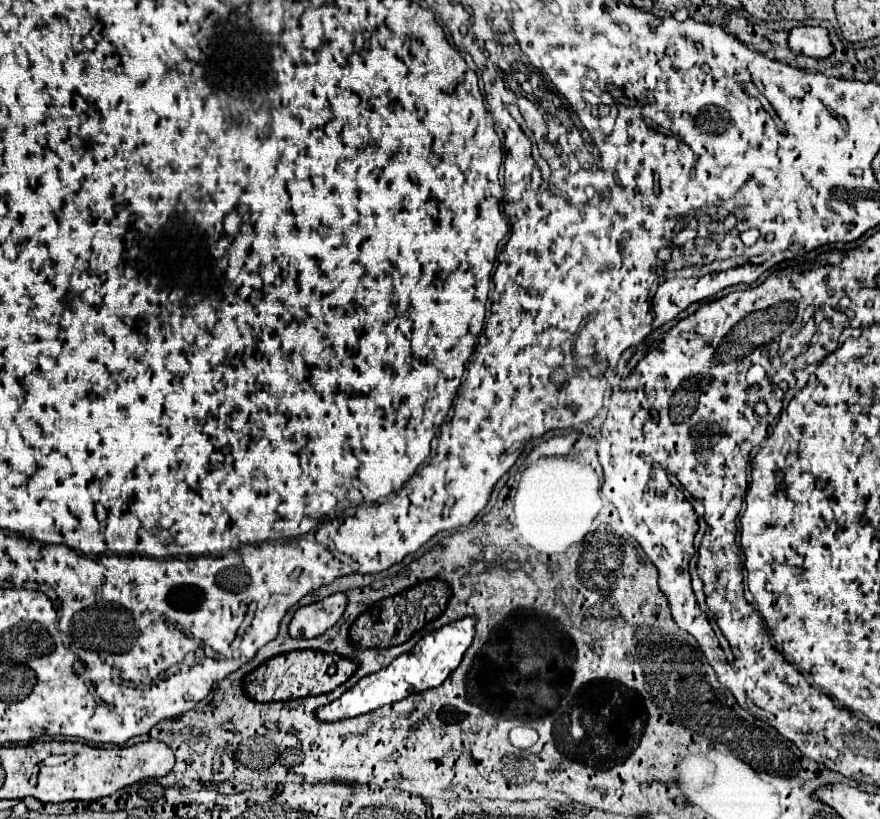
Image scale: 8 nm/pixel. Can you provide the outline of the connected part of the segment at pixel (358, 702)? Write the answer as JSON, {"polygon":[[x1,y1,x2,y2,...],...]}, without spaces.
{"polygon":[[463,618,463,620,457,620,453,624,447,624,447,626,423,636,413,646,411,652,401,654,387,668,361,678,353,688,343,692,341,698,333,700,331,704,319,706,315,710,317,720,321,720,321,722,337,722,337,720,355,718,355,716,367,714,367,712,371,712,375,708,399,702,399,700,407,698,413,692,423,692,423,690,429,690,429,688,437,688,459,666,465,650,471,646,473,624,475,622,471,618]]}

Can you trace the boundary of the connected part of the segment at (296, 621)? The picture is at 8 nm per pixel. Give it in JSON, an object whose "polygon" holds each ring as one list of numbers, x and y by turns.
{"polygon":[[333,594,315,604,301,606,289,624,291,638,309,640,309,638,321,636,325,630,329,630,331,626,337,624,345,606,347,606,345,594]]}

